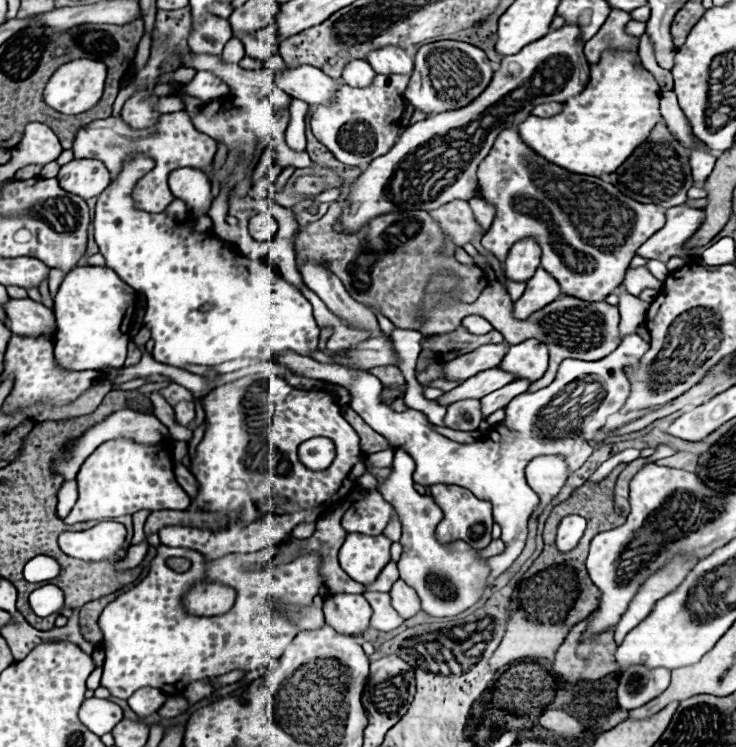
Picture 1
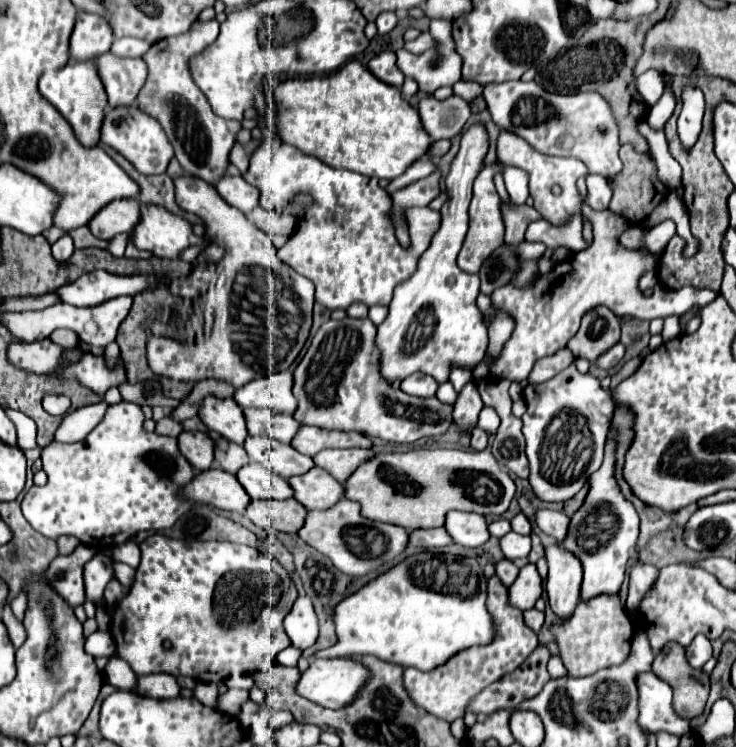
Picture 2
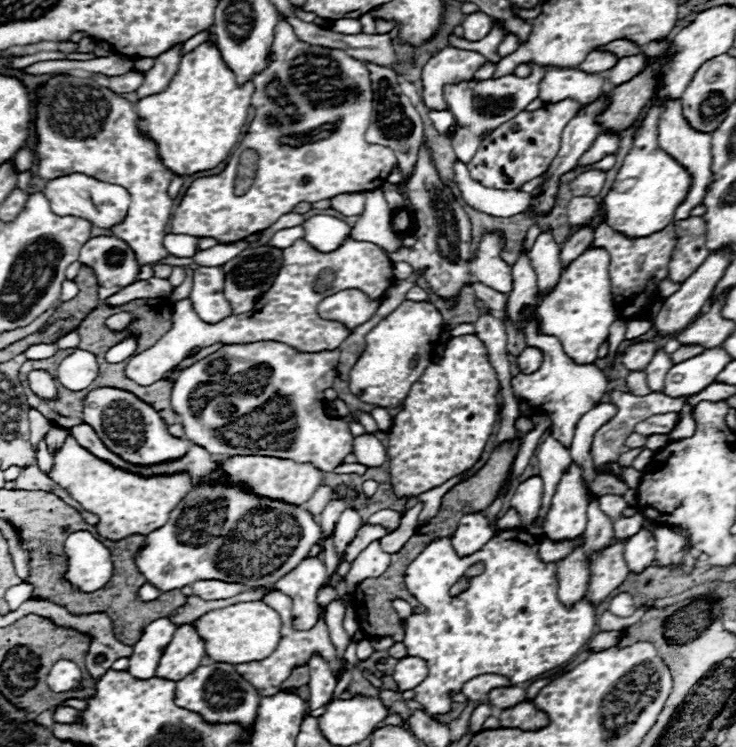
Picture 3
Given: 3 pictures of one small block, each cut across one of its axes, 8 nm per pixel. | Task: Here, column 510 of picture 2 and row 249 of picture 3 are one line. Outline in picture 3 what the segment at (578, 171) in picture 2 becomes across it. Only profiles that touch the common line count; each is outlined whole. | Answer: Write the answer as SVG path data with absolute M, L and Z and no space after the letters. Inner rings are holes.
M58 74L50 78L40 90L38 90L38 104L36 104L36 134L38 134L38 146L36 154L40 158L38 162L38 176L44 180L80 172L90 178L98 178L100 182L108 184L120 184L126 190L130 190L130 210L118 226L112 226L112 234L122 238L132 246L136 252L138 264L160 264L168 256L164 248L164 228L172 216L174 200L168 196L168 184L172 180L172 172L166 170L166 166L160 160L158 144L144 136L138 128L138 112L136 106L124 100L122 96L114 94L112 90L100 86L94 78L76 78L76 76L64 76Z

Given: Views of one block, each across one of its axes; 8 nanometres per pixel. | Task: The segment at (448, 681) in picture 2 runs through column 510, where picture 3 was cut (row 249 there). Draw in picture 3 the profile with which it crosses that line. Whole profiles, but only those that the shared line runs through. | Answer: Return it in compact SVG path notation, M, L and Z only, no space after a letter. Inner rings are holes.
M602 222L596 228L592 244L606 248L610 254L612 294L616 298L616 306L618 306L622 320L640 318L648 310L648 306L658 298L656 284L668 278L668 262L670 262L674 242L676 242L676 234L674 234L672 224L666 226L666 230L650 234L646 238L628 238L626 234L618 234L616 230L610 230L606 222Z

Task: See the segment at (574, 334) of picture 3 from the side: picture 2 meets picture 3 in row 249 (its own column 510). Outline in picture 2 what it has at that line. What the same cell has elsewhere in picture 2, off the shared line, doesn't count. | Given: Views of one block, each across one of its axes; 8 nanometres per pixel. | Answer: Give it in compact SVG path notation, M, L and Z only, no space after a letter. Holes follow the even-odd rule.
M526 564L520 570L520 576L508 588L508 594L510 594L512 606L516 606L520 610L534 608L536 600L542 596L542 580L540 580L534 564Z

